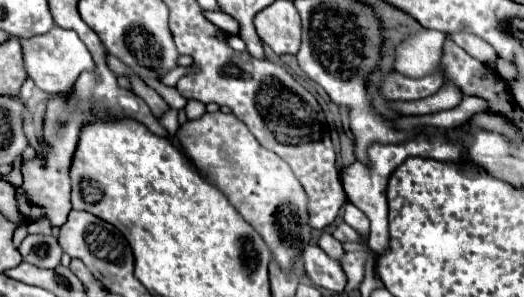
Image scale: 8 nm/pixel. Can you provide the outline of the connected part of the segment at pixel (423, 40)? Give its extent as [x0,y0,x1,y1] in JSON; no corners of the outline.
[395,30,445,78]

